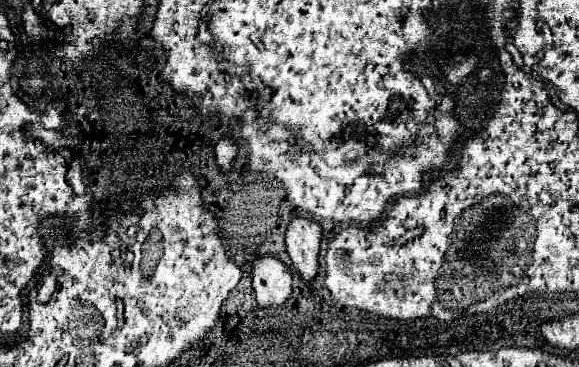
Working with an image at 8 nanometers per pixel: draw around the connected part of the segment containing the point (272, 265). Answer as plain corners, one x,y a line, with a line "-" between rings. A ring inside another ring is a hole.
260,256
250,262
252,290
256,292
256,300
260,308
278,308
282,306
292,292
292,272
290,268
274,258

